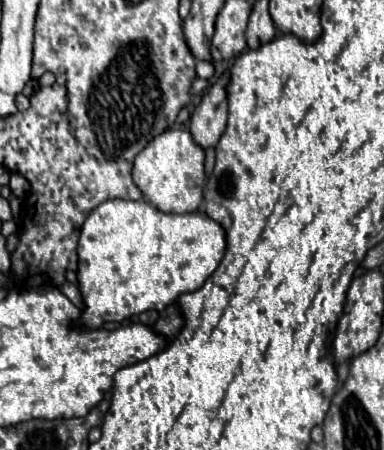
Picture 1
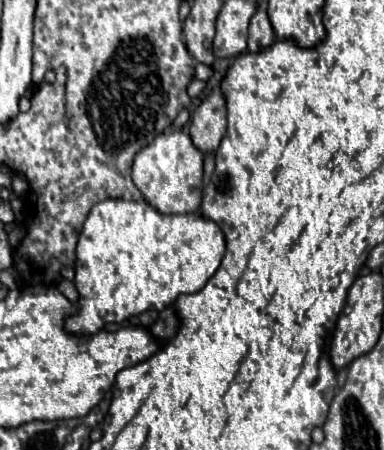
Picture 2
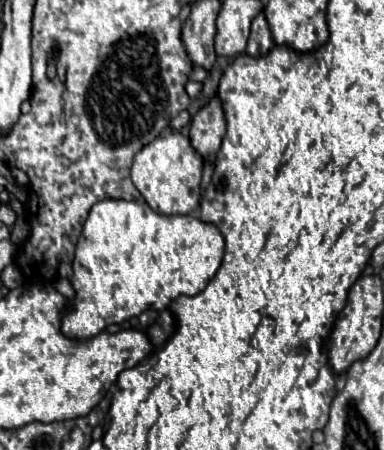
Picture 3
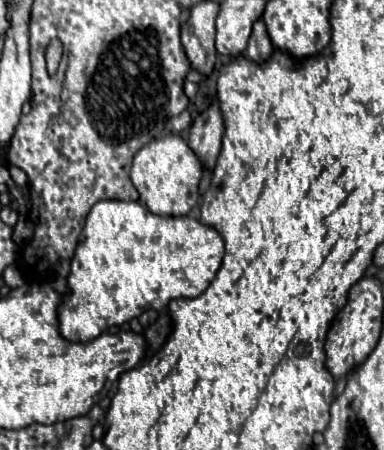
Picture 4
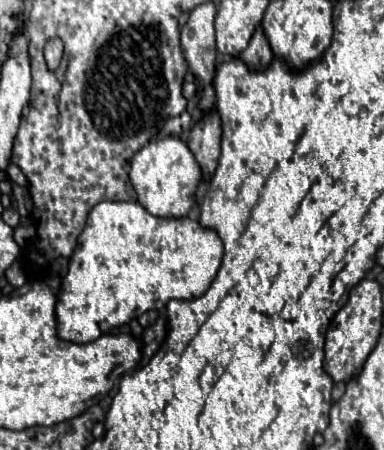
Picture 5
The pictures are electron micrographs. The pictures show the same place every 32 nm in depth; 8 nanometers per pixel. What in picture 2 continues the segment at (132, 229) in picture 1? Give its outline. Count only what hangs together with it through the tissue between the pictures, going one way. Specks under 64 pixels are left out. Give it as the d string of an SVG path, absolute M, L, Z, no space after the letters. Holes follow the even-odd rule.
M104 200L98 202L82 228L76 264L74 264L74 286L78 290L76 314L66 318L64 330L76 336L92 336L106 324L118 324L130 316L138 316L146 310L164 310L180 294L196 294L218 270L224 256L224 234L212 220L204 220L194 214L160 214L146 200Z

